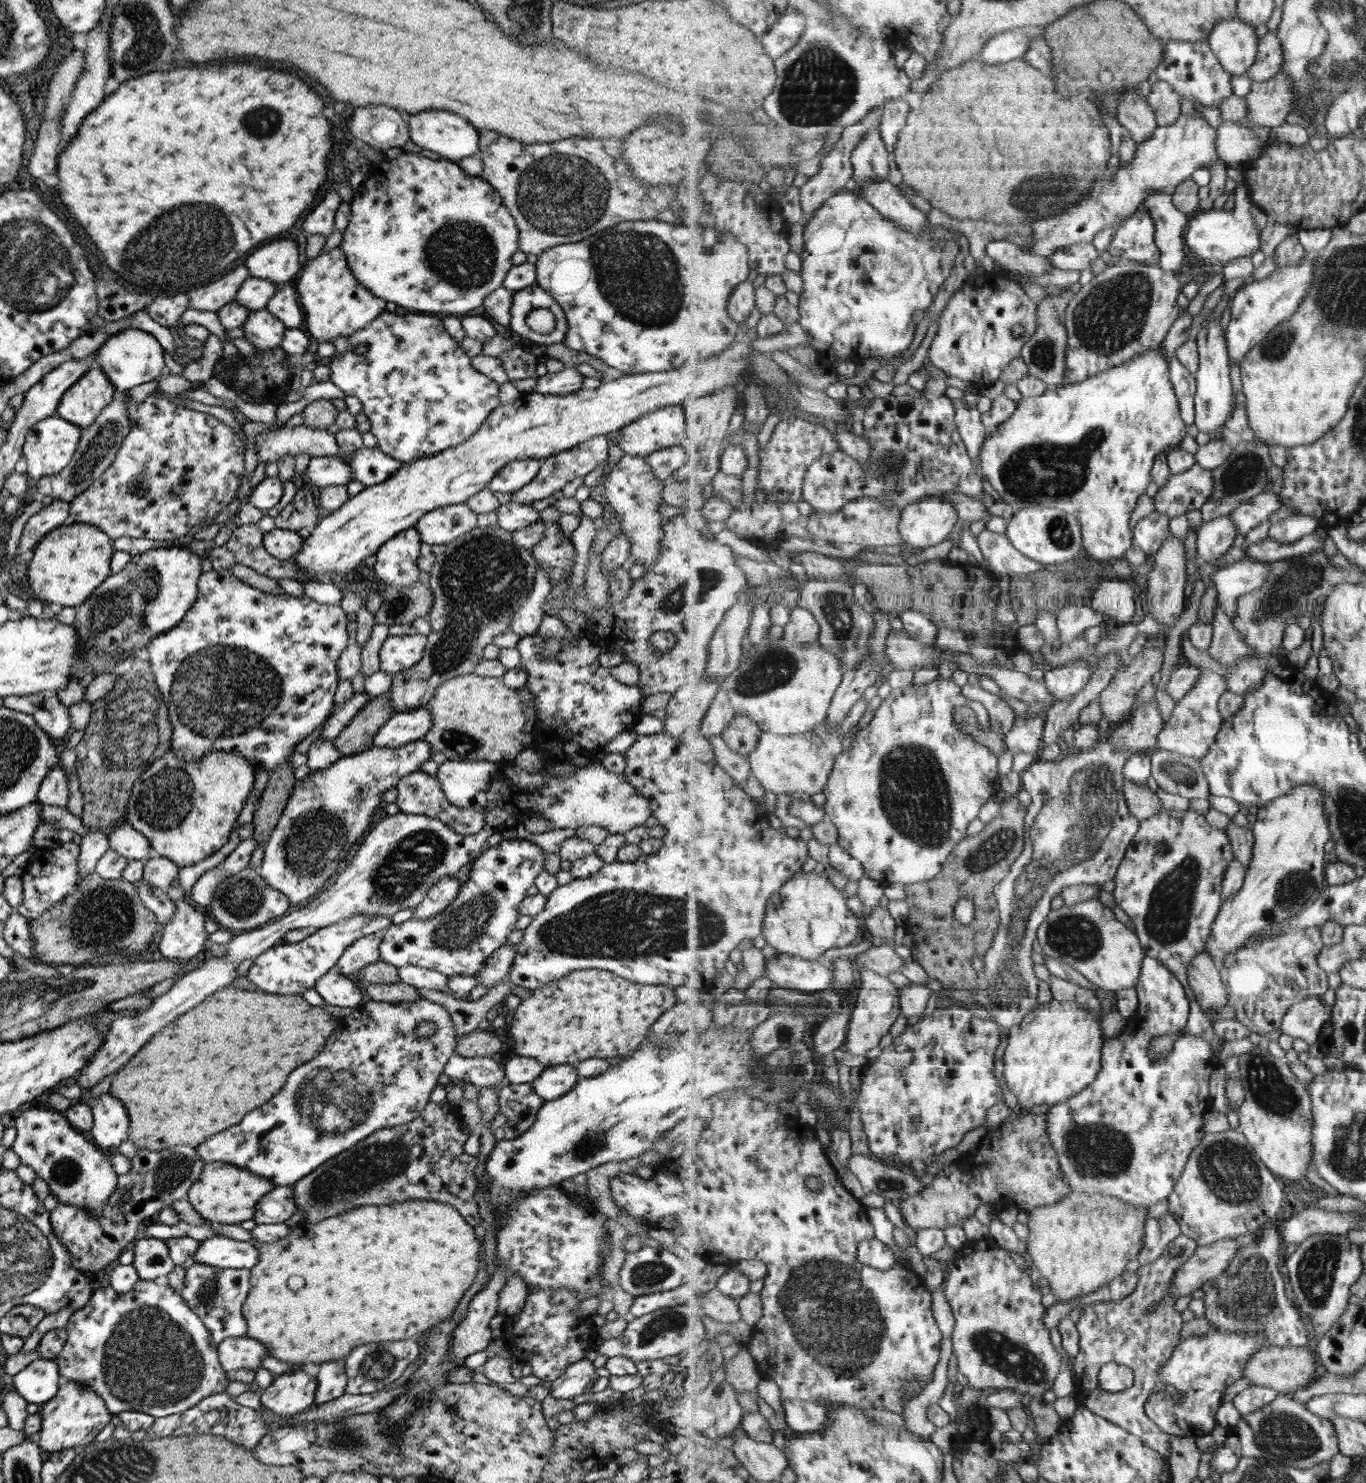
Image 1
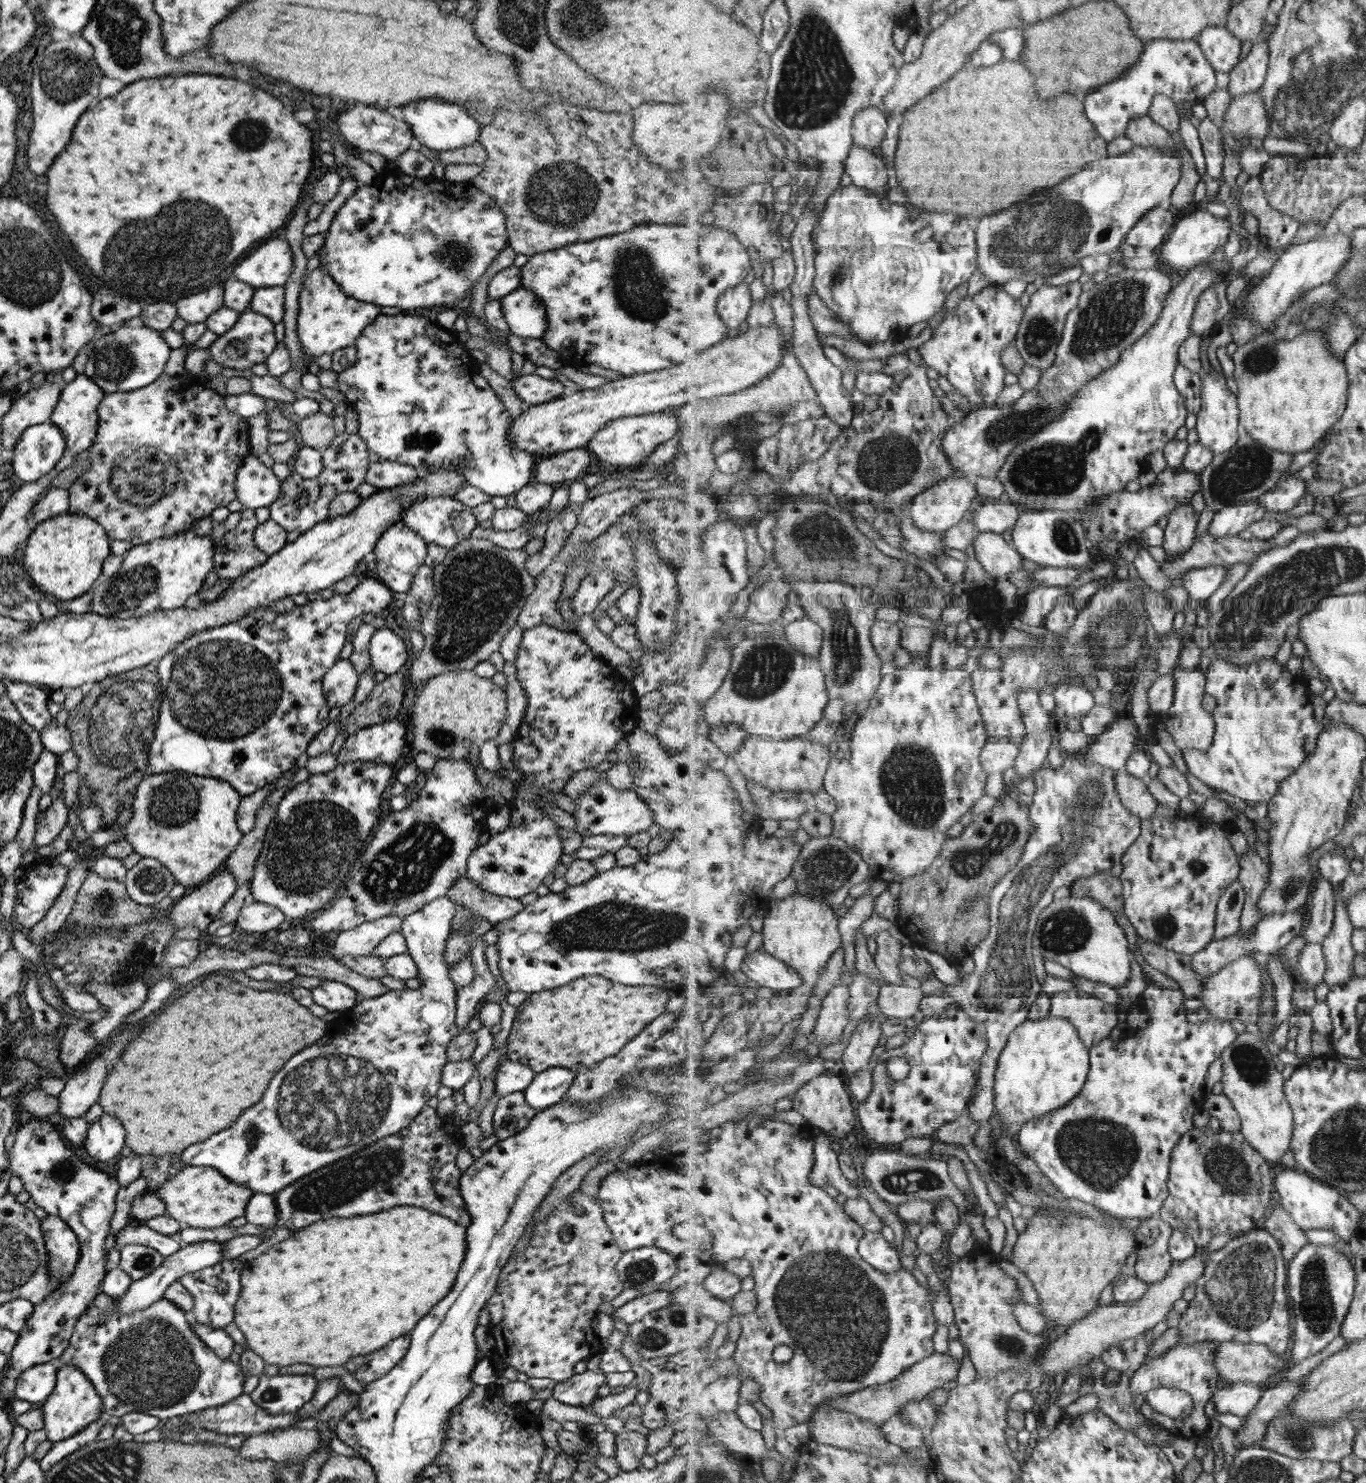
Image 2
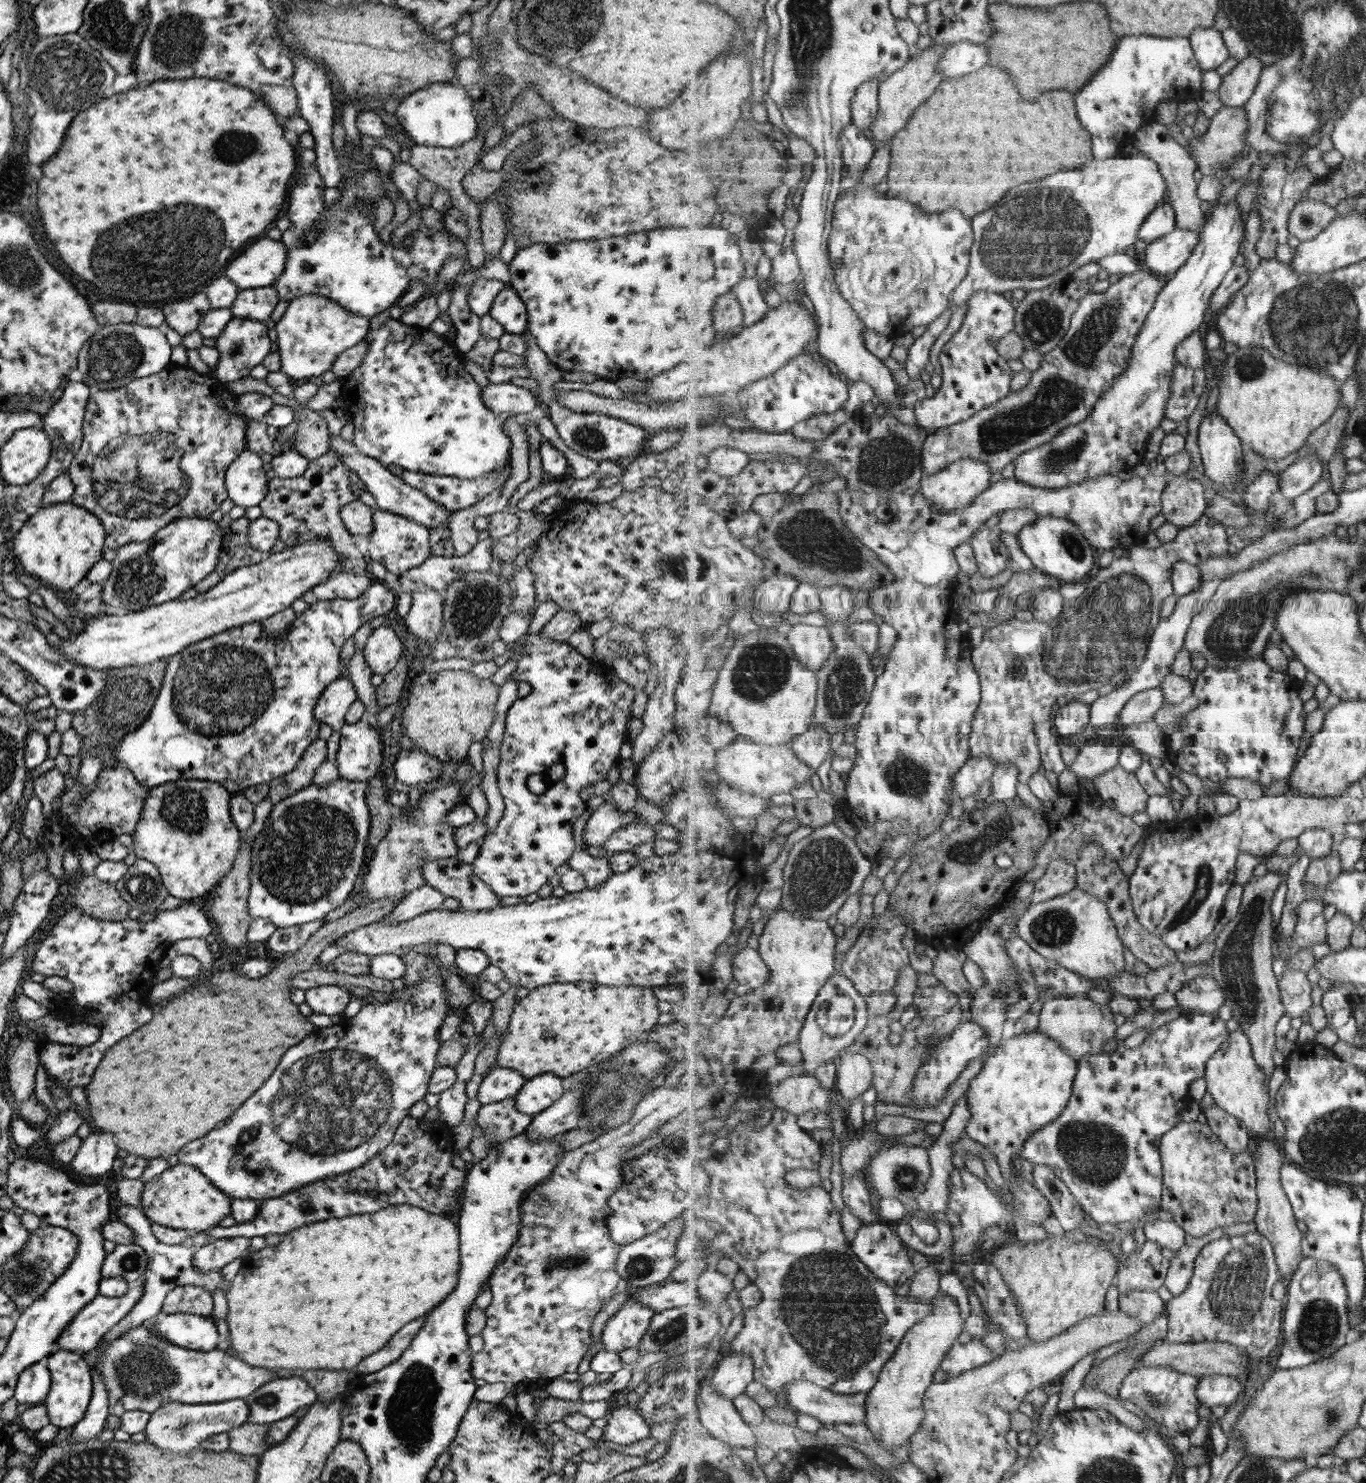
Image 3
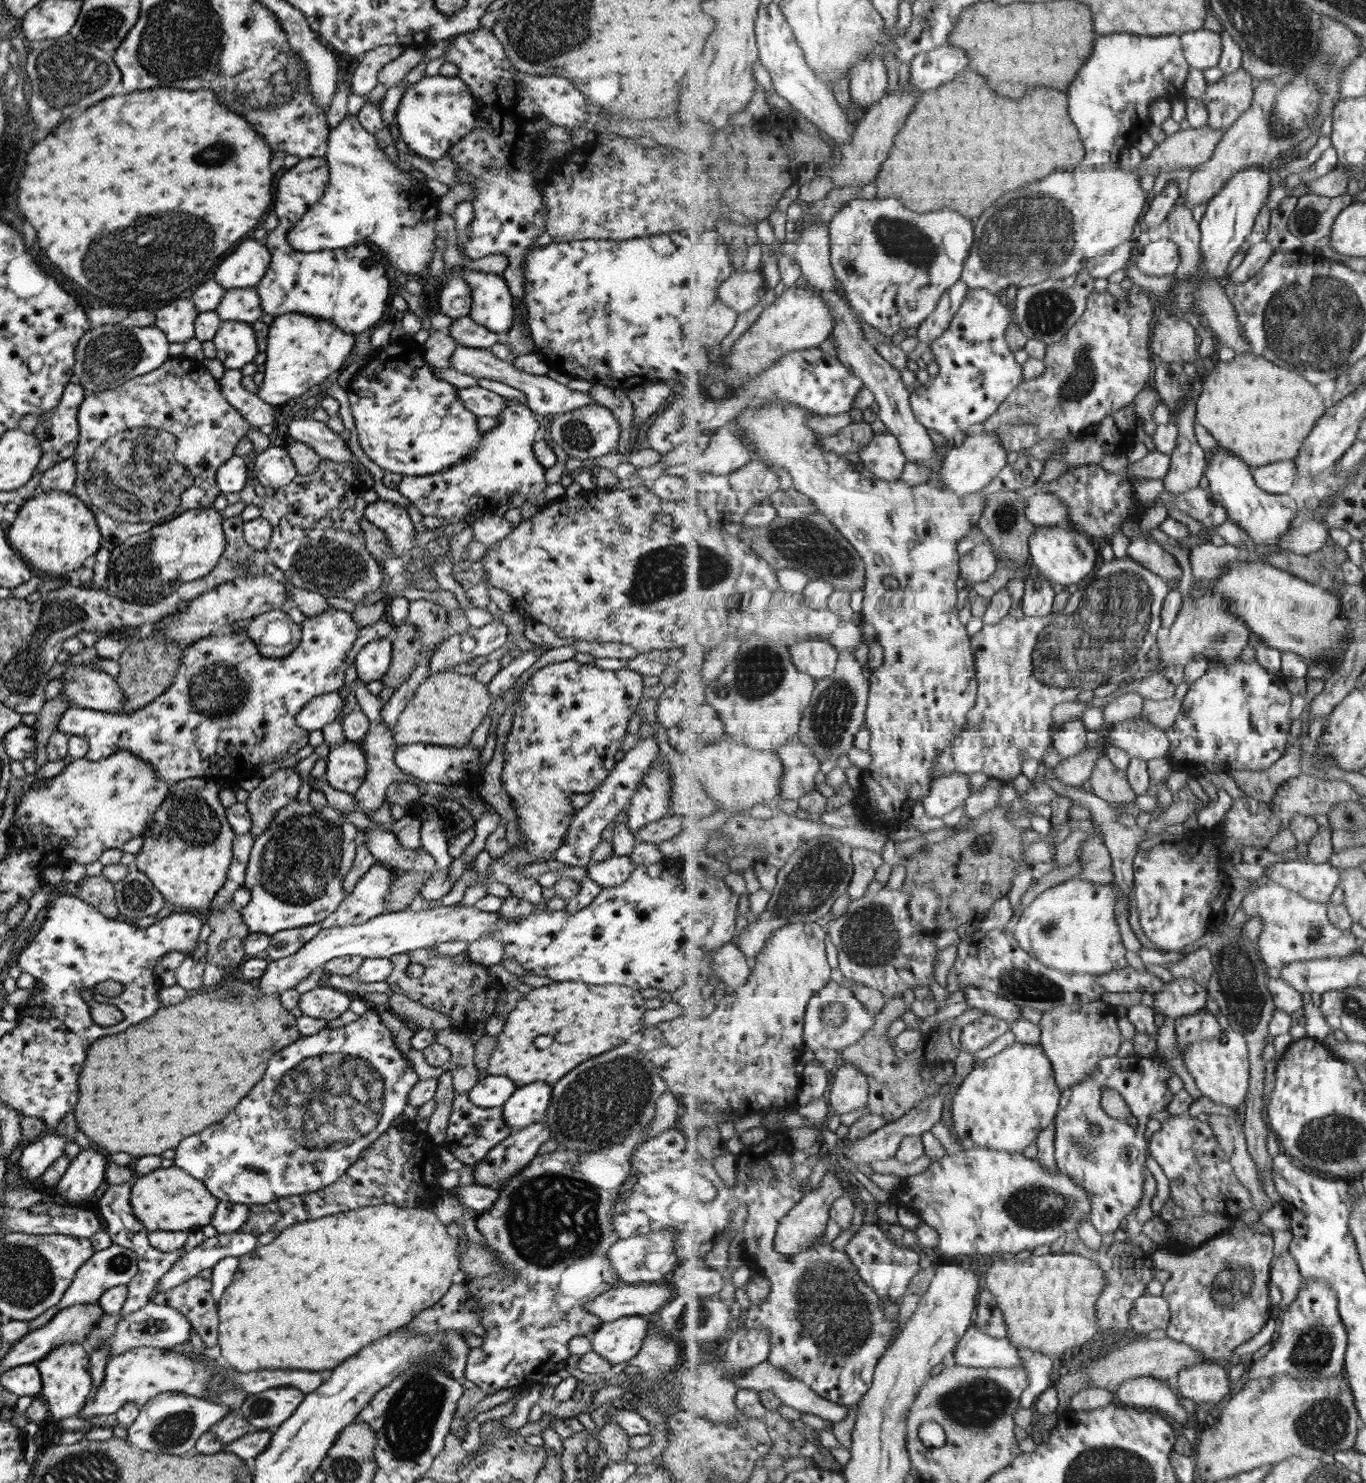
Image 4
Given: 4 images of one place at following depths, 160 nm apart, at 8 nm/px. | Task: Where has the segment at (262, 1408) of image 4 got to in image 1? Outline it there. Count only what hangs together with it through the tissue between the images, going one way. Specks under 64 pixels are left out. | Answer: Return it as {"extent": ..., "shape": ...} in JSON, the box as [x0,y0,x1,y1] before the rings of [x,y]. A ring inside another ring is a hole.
{"extent":[257,1371,316,1417],"shape":[[[303,1371],[282,1373],[273,1379],[265,1389],[257,1391],[259,1394],[259,1403],[261,1407],[269,1409],[269,1411],[279,1417],[291,1417],[293,1414],[301,1413],[301,1411],[314,1403],[316,1386],[316,1378],[309,1376],[309,1374]]]}

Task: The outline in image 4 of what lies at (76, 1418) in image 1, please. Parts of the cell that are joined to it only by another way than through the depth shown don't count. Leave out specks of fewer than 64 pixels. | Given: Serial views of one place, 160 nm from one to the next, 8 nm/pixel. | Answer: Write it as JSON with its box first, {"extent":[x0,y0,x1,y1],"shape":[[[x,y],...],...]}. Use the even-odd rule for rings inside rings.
{"extent":[34,1343,91,1421],"shape":[[[67,1343],[46,1352],[42,1359],[34,1363],[41,1379],[39,1397],[47,1405],[51,1421],[78,1416],[83,1410],[91,1392],[88,1350],[79,1343]]]}

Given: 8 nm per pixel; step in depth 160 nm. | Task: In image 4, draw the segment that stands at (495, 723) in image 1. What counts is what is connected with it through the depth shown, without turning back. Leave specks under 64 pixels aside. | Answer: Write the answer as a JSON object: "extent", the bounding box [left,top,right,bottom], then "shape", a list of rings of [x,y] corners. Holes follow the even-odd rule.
{"extent":[391,671,491,747],"shape":[[[441,671],[428,675],[424,682],[413,691],[411,698],[397,717],[391,729],[396,746],[409,744],[458,747],[469,742],[475,728],[479,728],[482,718],[487,714],[491,700],[485,684],[475,680],[472,675],[454,671]]]}

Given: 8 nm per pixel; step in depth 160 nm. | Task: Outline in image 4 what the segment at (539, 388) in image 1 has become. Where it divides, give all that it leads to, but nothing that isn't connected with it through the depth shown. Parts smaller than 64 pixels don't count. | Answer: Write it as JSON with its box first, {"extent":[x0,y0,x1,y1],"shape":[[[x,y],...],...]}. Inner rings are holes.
{"extent":[456,385,504,417],"shape":[[[477,385],[458,388],[456,394],[458,401],[476,417],[495,416],[504,407],[503,397]]]}

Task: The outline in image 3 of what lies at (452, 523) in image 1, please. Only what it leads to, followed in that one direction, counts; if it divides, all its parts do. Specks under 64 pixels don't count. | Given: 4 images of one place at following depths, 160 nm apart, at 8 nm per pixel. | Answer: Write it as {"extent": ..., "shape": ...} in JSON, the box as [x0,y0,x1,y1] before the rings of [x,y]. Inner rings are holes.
{"extent":[329,436,455,530],"shape":[[[331,436],[329,437],[329,450],[333,451],[341,459],[343,466],[351,469],[359,477],[359,481],[363,482],[364,491],[371,494],[375,500],[374,508],[391,512],[397,516],[403,516],[407,520],[413,520],[428,530],[439,527],[444,529],[449,528],[449,516],[455,511],[445,511],[441,505],[437,505],[435,501],[429,500],[419,490],[415,490],[404,484],[402,478],[391,474],[377,460],[373,460],[357,452],[352,442],[347,442],[347,440],[343,440],[339,436]]]}

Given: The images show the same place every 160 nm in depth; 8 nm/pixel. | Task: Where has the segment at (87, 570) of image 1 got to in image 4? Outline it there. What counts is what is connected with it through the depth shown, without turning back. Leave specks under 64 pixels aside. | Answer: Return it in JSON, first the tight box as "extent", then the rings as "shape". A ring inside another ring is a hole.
{"extent":[6,490,101,578],"shape":[[[37,490],[23,502],[15,521],[6,526],[10,547],[33,572],[48,578],[67,578],[67,572],[90,562],[100,548],[101,535],[92,510],[71,492]]]}

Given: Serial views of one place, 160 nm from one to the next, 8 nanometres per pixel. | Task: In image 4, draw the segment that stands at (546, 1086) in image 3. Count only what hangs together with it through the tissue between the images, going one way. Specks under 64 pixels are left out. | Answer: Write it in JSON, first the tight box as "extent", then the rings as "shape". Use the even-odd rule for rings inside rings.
{"extent":[502,1081,550,1132],"shape":[[[535,1081],[516,1088],[502,1104],[502,1121],[511,1132],[544,1118],[550,1103],[550,1084]]]}

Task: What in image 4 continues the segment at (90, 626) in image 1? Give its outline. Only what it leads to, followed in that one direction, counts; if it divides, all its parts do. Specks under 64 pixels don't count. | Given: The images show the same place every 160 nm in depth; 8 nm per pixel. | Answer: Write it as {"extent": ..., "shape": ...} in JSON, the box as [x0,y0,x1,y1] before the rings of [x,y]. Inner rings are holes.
{"extent":[103,506,225,606],"shape":[[[212,506],[185,511],[147,532],[128,536],[110,550],[103,590],[131,603],[147,606],[173,593],[181,584],[203,578],[217,564],[225,548],[221,512]]]}

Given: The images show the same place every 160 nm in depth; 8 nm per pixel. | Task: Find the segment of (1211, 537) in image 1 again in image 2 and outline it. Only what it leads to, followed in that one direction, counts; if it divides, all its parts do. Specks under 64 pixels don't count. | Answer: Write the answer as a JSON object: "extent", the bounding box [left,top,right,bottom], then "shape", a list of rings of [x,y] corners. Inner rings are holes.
{"extent":[1208,498,1269,537],"shape":[[[1251,498],[1248,501],[1247,504],[1227,506],[1216,512],[1208,528],[1209,532],[1216,537],[1237,536],[1245,528],[1250,529],[1255,522],[1269,516],[1267,510],[1261,506],[1259,499]]]}

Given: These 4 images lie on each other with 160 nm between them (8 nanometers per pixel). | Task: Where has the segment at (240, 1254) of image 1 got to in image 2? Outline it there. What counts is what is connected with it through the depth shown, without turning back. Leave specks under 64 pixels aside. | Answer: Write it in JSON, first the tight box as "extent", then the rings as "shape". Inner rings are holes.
{"extent":[116,1240,227,1314],"shape":[[[209,1240],[191,1243],[183,1249],[177,1250],[177,1252],[174,1252],[172,1255],[164,1257],[157,1268],[154,1268],[149,1274],[143,1276],[143,1278],[132,1281],[127,1287],[125,1294],[116,1298],[116,1312],[129,1314],[130,1312],[135,1312],[140,1308],[153,1304],[153,1302],[162,1298],[169,1283],[172,1283],[188,1272],[198,1271],[203,1267],[213,1266],[219,1261],[227,1259],[222,1258],[222,1254],[220,1254],[221,1251],[221,1242],[211,1242]]]}

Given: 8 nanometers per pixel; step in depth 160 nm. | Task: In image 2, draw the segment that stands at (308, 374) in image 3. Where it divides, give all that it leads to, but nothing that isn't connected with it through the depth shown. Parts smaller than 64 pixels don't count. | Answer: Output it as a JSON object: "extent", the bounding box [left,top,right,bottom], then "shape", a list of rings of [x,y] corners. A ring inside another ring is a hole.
{"extent":[295,266,382,360],"shape":[[[320,266],[309,271],[298,292],[298,311],[295,332],[302,360],[314,360],[321,354],[340,352],[345,346],[354,344],[360,332],[380,313],[382,308],[374,304],[359,302],[347,296],[335,281]]]}

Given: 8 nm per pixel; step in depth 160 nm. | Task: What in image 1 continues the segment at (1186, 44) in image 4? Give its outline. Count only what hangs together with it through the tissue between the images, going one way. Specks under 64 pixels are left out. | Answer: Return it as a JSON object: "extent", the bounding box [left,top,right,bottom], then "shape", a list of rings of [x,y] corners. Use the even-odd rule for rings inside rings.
{"extent":[1207,17,1259,74],"shape":[[[1236,17],[1215,26],[1207,39],[1216,57],[1227,72],[1246,74],[1258,58],[1259,42],[1255,28]]]}

